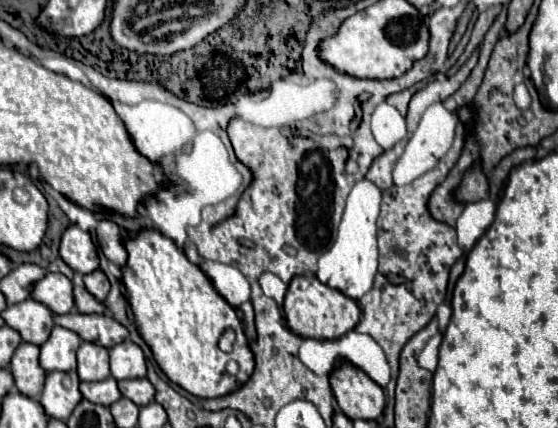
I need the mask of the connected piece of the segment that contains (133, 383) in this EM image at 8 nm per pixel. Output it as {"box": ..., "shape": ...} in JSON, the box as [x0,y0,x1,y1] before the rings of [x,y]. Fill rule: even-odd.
{"box":[117,378,155,406],"shape":[[[133,378],[133,380],[119,380],[117,382],[121,394],[135,402],[137,406],[145,406],[155,398],[155,388],[147,378]]]}

